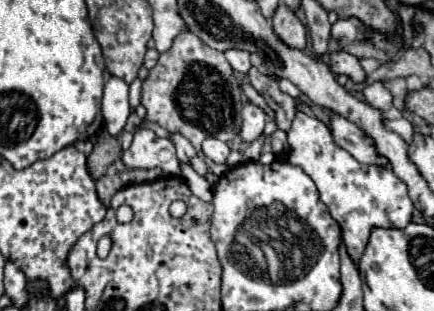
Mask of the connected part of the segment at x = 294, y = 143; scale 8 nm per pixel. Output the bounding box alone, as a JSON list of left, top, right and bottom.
[287,110,413,260]

